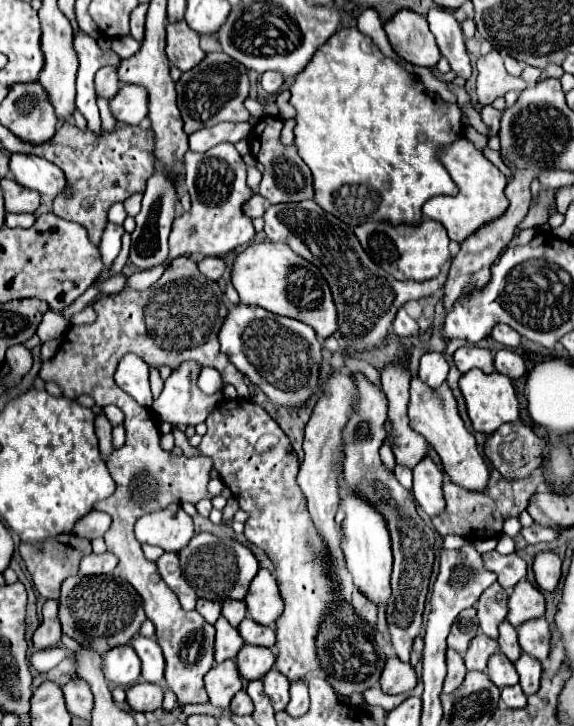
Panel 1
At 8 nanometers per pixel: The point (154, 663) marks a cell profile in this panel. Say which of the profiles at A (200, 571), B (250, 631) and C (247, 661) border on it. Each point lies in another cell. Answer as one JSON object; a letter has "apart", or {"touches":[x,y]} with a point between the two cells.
{"A":"apart","B":"apart","C":"apart"}

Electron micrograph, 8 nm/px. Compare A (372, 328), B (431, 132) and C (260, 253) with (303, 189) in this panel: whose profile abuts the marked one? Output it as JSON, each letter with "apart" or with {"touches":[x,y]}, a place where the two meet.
{"A":{"touches":[290,202]},"B":{"touches":[307,167]},"C":"apart"}

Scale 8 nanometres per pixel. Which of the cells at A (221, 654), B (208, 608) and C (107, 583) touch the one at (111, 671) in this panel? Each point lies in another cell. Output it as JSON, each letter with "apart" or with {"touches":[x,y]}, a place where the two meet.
{"A":"apart","B":"apart","C":{"touches":[114,647]}}

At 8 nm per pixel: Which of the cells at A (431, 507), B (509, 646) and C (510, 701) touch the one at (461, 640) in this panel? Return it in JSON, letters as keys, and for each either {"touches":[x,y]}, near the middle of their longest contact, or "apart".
{"A":"apart","B":"apart","C":"apart"}

